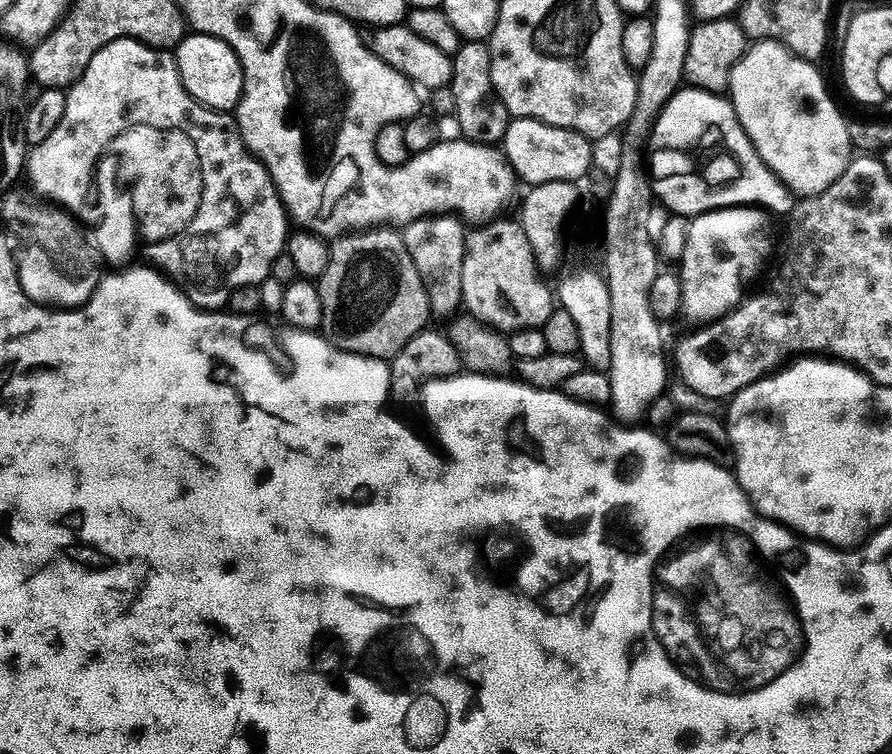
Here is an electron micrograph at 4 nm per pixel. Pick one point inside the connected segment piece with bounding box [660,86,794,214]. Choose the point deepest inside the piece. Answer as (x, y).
(704, 119)

